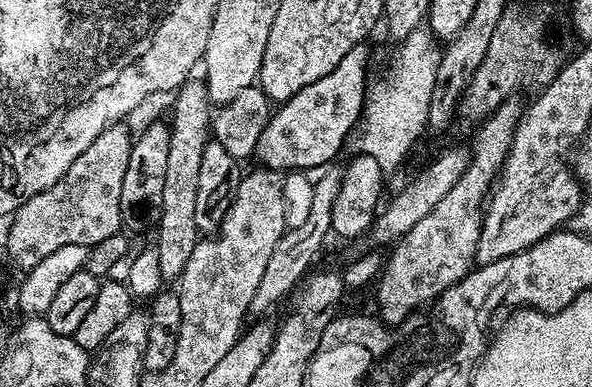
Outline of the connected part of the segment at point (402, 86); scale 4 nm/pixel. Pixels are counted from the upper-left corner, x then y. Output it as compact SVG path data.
M416 29L398 43L399 48L382 84L372 83L368 87L359 121L359 148L377 160L386 173L391 174L400 166L415 140L426 131L429 100L436 82L438 55L435 45L428 29Z

